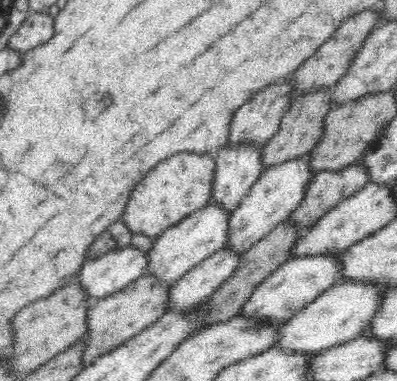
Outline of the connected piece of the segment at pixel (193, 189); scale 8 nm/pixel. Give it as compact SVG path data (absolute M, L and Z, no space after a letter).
M185 152L157 164L139 184L135 184L133 192L129 194L125 212L120 216L122 223L132 234L145 234L149 238L155 238L182 218L210 204L214 158L213 153Z

